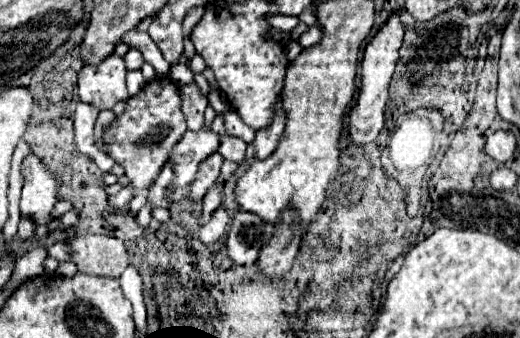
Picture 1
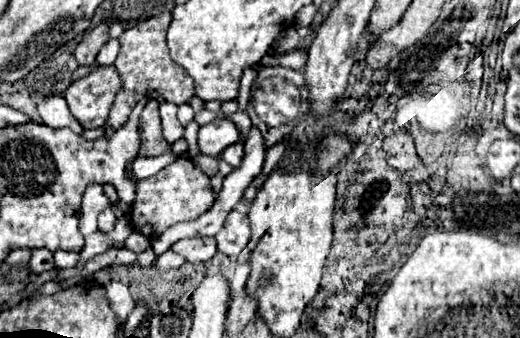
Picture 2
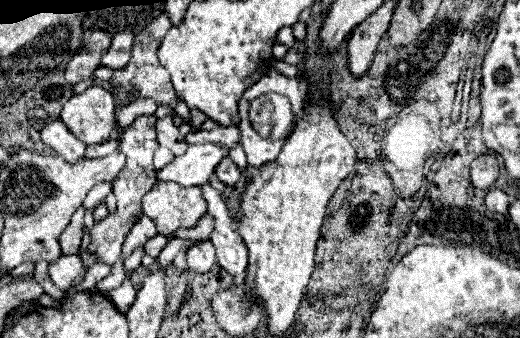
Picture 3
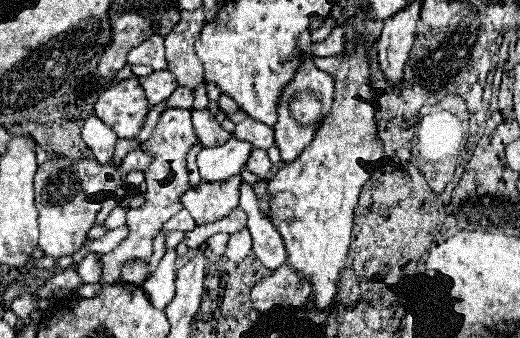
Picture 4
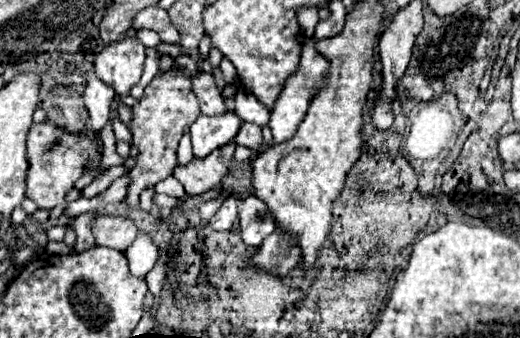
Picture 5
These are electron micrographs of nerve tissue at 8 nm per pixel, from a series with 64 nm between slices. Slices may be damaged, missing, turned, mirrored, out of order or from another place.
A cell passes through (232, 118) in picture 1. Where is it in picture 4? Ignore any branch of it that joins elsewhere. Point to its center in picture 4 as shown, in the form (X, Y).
(262, 137)

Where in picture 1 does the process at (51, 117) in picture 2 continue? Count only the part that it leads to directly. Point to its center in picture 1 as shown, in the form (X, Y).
(86, 115)

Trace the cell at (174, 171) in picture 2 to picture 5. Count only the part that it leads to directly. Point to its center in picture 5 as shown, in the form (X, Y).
(201, 175)

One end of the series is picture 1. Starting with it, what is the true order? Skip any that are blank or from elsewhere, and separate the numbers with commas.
1, 5, 4, 3, 2

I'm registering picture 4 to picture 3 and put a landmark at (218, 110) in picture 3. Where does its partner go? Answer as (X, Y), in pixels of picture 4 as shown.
(251, 101)

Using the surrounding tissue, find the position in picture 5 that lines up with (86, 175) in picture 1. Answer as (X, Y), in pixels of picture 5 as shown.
(99, 154)

